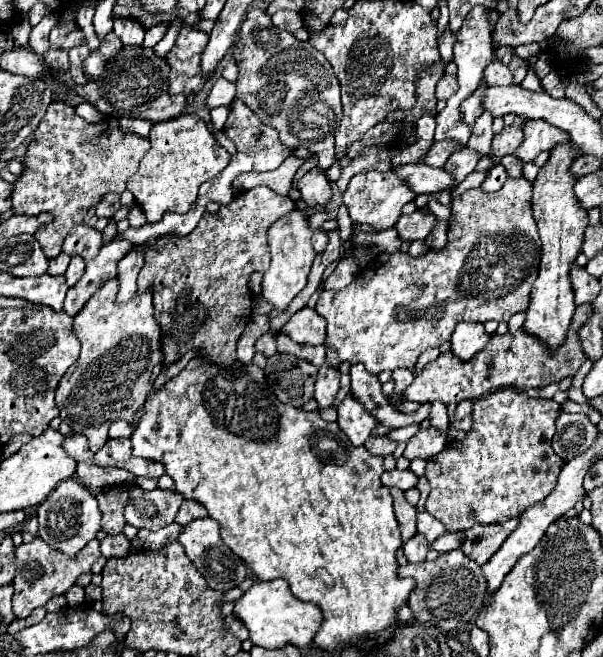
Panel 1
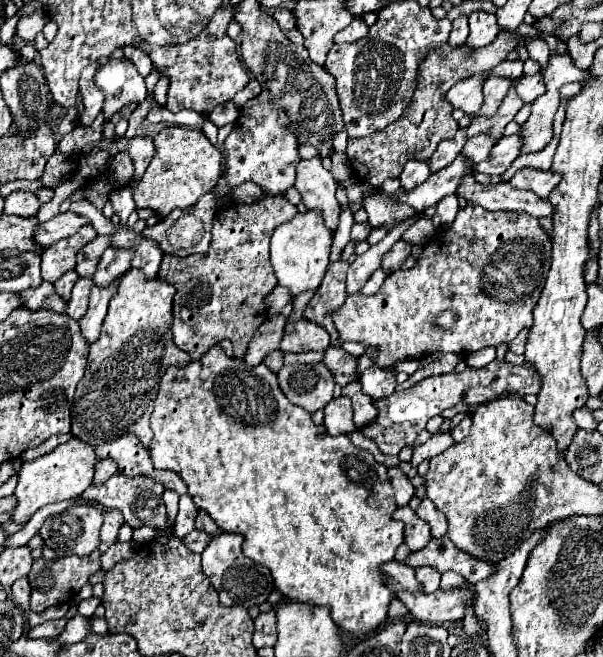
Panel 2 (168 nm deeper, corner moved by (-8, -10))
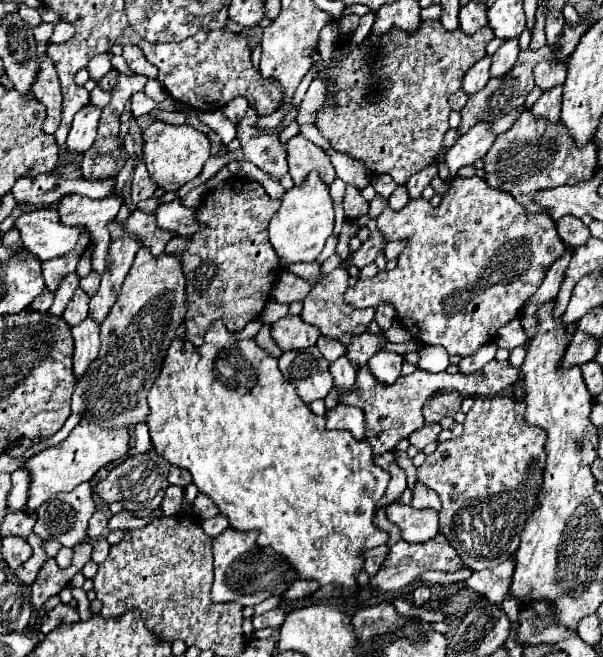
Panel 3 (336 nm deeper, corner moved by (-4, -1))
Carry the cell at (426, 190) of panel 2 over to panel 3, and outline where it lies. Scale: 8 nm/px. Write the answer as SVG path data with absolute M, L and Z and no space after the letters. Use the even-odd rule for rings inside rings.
M479 122L477 126L473 126L465 136L461 136L453 148L447 150L445 162L451 170L451 174L455 176L459 168L473 164L475 160L483 158L489 150L489 146L495 142L497 134L491 130L491 124Z

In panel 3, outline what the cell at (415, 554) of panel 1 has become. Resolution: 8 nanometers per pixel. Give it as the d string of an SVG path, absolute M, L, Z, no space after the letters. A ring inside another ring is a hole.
M421 584L421 586L417 586L415 592L413 592L413 606L415 606L415 608L423 608L423 606L429 602L429 598L431 598L429 588L427 588L425 584Z

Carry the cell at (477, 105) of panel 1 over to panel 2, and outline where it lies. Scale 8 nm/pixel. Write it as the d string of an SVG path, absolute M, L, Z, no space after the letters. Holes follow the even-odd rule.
M489 77L487 81L485 81L485 85L483 85L483 97L485 97L485 101L483 101L483 105L481 105L481 111L479 113L473 113L473 115L467 115L465 113L465 117L459 121L459 125L461 127L467 127L469 123L471 123L471 119L473 117L477 117L477 115L481 115L481 117L489 117L489 115L495 115L497 113L497 107L501 105L501 101L503 101L503 97L507 95L507 87L511 85L511 79L507 79L507 77Z

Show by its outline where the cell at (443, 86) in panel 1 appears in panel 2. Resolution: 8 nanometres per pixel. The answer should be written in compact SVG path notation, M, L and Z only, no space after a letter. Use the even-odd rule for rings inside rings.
M473 75L469 79L463 79L459 83L455 83L449 91L447 91L447 101L455 107L461 109L465 113L475 113L479 111L481 103L483 103L483 79L481 75Z

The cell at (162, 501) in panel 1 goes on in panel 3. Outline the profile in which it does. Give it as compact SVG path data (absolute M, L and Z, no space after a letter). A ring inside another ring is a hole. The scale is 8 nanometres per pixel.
M151 448L149 454L131 456L125 462L121 462L119 466L115 466L109 472L109 476L97 484L95 492L103 502L119 500L123 504L123 508L127 508L133 514L137 514L141 510L155 510L161 506L165 490L169 488L169 482L167 482L169 468L171 468L171 464L165 462L165 458L161 458L161 454L155 454L155 450Z

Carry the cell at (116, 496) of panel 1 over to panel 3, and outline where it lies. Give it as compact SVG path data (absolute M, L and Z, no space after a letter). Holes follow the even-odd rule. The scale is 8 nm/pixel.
M95 512L89 520L89 530L87 530L87 540L97 540L101 538L101 534L105 532L107 528L107 516L103 512Z

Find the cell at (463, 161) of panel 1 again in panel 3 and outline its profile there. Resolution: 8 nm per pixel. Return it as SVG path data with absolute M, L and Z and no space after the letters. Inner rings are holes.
M555 86L553 90L545 90L531 110L535 116L545 116L545 120L557 122L561 114L561 86Z

